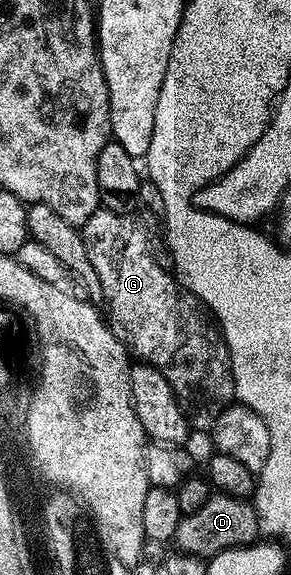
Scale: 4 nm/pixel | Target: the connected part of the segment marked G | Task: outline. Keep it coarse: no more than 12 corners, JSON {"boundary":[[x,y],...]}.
{"boundary":[[135,216],[82,232],[106,320],[166,375],[193,430],[236,395],[197,294],[154,263]]}

